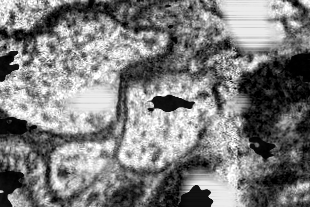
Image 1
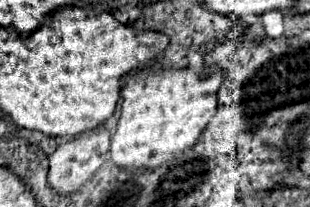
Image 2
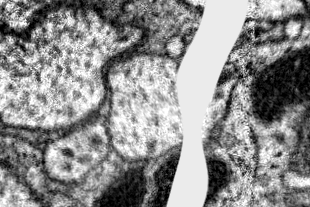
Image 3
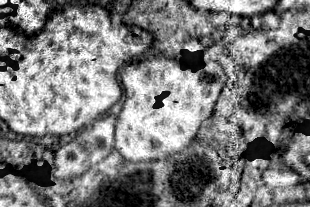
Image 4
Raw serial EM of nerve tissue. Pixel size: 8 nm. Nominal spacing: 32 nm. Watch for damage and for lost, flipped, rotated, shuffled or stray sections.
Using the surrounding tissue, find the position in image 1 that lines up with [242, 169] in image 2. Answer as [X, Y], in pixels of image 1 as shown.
[246, 166]

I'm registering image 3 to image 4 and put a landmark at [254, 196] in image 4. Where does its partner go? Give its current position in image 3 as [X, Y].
[270, 197]

